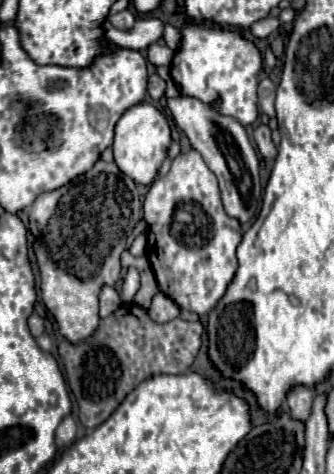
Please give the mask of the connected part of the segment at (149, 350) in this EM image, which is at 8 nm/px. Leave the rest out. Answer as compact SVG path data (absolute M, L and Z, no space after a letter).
M124 304L108 318L100 320L98 330L82 344L60 342L58 352L64 364L66 380L80 406L80 422L86 428L100 426L118 404L146 378L156 374L184 374L198 350L202 336L200 322L184 322L180 318L166 324L150 320L148 312L136 304Z

